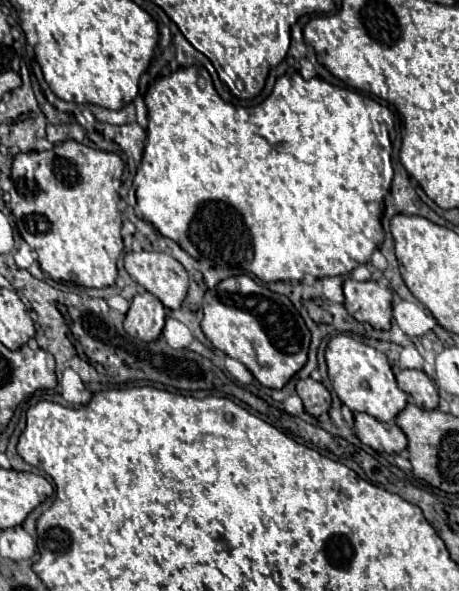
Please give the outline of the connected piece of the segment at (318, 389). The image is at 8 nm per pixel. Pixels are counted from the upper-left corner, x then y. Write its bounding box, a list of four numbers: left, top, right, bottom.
[296,377,330,417]

